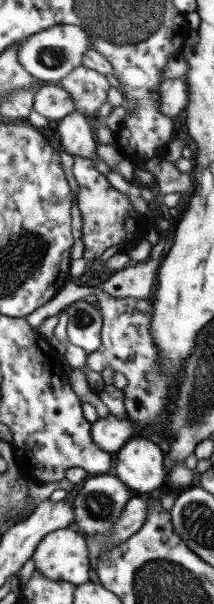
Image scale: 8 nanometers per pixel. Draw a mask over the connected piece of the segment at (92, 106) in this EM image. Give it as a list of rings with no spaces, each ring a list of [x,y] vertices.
[[[77,66],[61,80],[45,81],[41,84],[57,84],[69,93],[75,111],[79,111],[90,119],[95,118],[99,106],[106,101],[107,89],[110,85],[105,75],[85,66]]]

